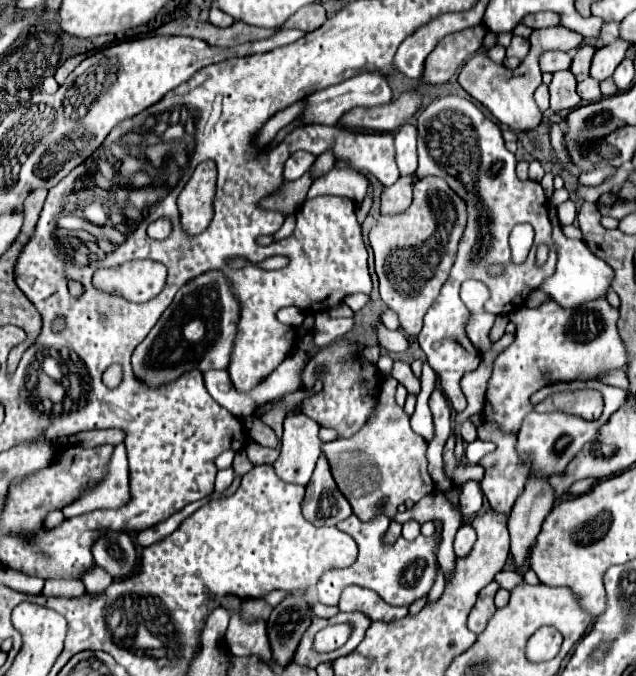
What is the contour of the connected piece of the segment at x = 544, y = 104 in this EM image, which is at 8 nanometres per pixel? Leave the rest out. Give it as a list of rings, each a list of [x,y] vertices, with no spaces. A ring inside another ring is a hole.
[[[543,76],[543,82],[545,84],[541,84],[539,88],[537,88],[537,92],[535,92],[535,102],[537,102],[537,106],[539,106],[539,110],[541,112],[545,112],[547,108],[549,108],[549,90],[547,90],[547,76]]]

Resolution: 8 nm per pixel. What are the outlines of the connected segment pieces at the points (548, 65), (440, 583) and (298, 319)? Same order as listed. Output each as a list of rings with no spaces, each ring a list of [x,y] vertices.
[[[547,50],[541,52],[539,56],[539,68],[541,72],[557,72],[557,70],[569,70],[571,66],[571,56],[567,52],[559,52],[559,50]]]
[[[439,572],[439,576],[437,576],[435,584],[433,585],[431,591],[428,594],[427,603],[433,603],[437,601],[441,597],[444,589],[445,589],[445,580],[443,580],[443,574]]]
[[[283,308],[283,310],[277,312],[277,318],[279,318],[283,324],[287,324],[287,326],[297,328],[297,326],[303,322],[305,314],[303,314],[299,308]]]

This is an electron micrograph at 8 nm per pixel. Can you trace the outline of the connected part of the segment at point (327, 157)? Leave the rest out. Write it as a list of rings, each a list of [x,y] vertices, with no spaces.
[[[326,151],[318,156],[310,169],[311,178],[318,178],[319,176],[327,173],[329,170],[331,170],[331,168],[334,167],[335,161],[336,158],[332,151]]]

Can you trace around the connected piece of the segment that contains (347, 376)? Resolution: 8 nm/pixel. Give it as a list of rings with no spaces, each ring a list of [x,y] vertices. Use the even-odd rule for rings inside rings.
[[[351,340],[331,342],[329,346],[317,350],[309,358],[309,362],[301,374],[301,384],[303,384],[301,388],[313,390],[315,368],[319,364],[323,366],[323,370],[325,370],[323,390],[303,398],[301,412],[305,416],[313,418],[319,426],[333,428],[339,438],[349,438],[355,432],[359,432],[379,406],[379,390],[381,390],[383,376],[379,374],[377,366],[363,356],[363,350],[365,350],[365,344],[361,344],[361,342],[351,342]]]

